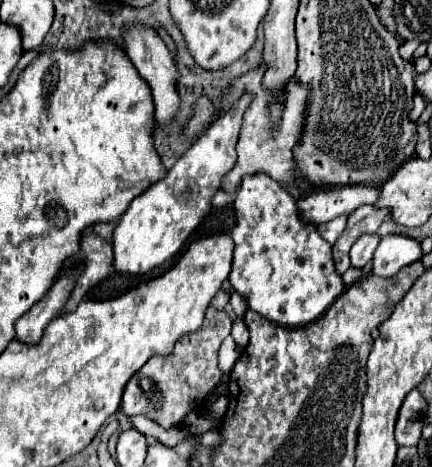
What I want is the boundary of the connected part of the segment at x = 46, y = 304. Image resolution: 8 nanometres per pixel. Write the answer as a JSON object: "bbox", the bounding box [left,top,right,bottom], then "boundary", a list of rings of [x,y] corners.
{"bbox":[16,277,72,345],"boundary":[[[64,277],[60,281],[56,281],[50,291],[46,293],[46,297],[42,301],[38,301],[26,315],[22,315],[18,321],[16,321],[16,339],[26,343],[26,345],[36,345],[44,333],[44,327],[50,323],[50,319],[54,319],[66,299],[68,299],[68,293],[72,291],[72,283],[70,281],[72,277]]]}

